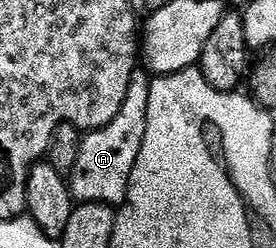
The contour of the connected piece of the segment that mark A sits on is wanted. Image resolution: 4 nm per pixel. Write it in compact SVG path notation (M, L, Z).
M148 71L134 72L131 86L127 90L127 98L123 102L123 110L119 110L119 114L107 126L92 129L82 139L75 170L67 178L74 201L110 206L125 203L131 170L135 170L135 158L139 158L143 134L147 134L147 98L151 98L150 79Z

